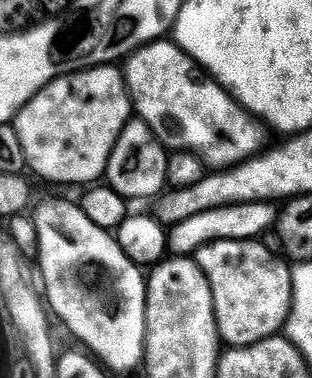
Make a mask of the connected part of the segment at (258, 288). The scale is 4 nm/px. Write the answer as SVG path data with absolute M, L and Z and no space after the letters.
M261 239L217 240L196 253L198 269L210 287L219 341L230 348L247 348L279 335L290 317L291 269L286 269L287 265L272 256L262 243Z

